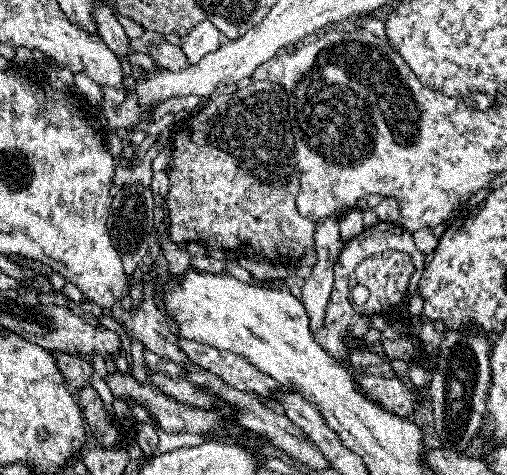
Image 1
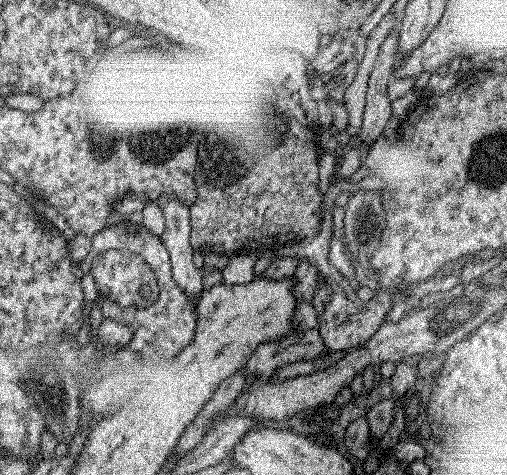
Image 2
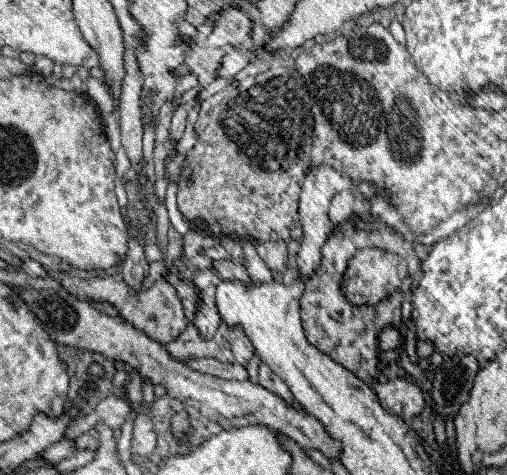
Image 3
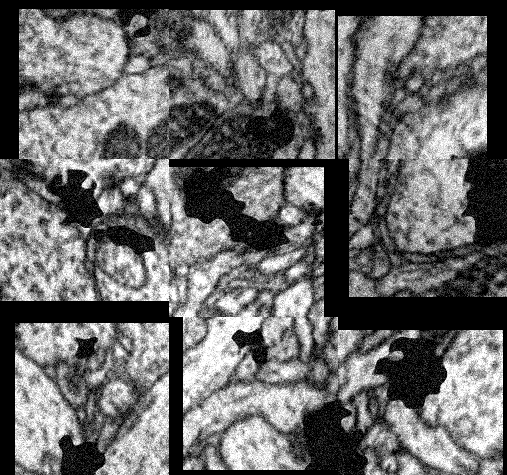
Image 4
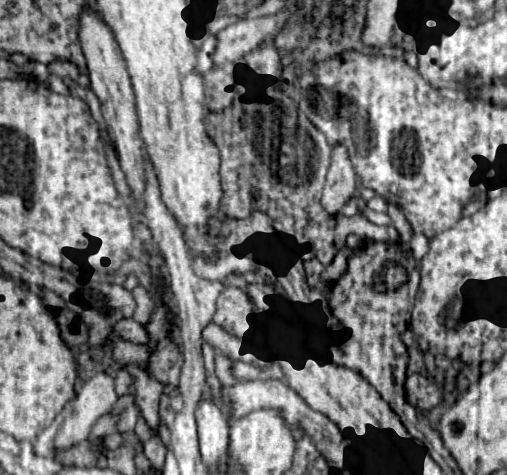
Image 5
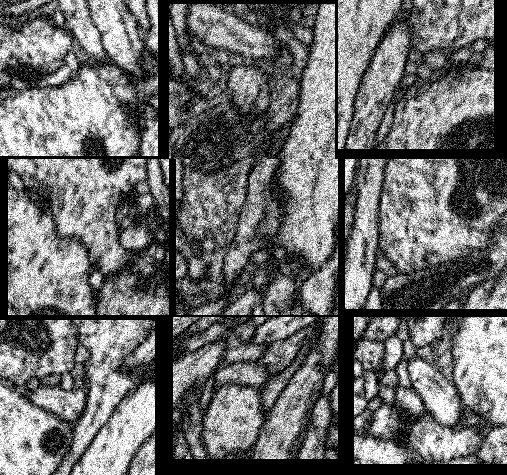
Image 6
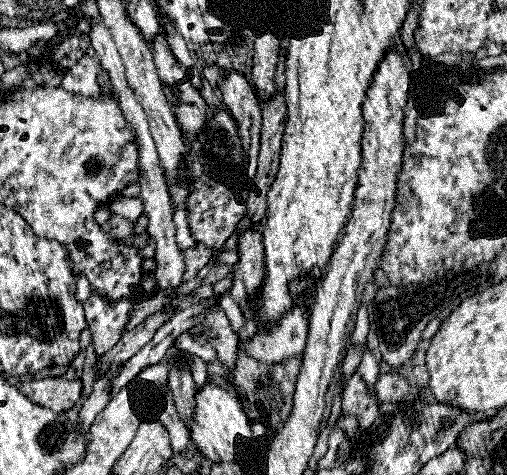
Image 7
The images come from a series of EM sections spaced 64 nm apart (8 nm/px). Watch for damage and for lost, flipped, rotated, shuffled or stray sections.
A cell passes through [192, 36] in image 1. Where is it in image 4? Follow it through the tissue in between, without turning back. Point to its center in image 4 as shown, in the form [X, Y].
[272, 57]

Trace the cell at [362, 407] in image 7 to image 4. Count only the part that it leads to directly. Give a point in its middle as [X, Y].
[336, 353]

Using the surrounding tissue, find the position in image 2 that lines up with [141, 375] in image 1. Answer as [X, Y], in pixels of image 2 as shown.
[357, 371]

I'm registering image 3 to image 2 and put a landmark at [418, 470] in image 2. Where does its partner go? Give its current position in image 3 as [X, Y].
[74, 464]

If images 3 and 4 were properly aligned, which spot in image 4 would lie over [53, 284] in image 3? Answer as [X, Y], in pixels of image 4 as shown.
[466, 271]

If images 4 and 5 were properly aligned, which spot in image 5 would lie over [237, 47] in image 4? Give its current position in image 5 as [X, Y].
[271, 24]

